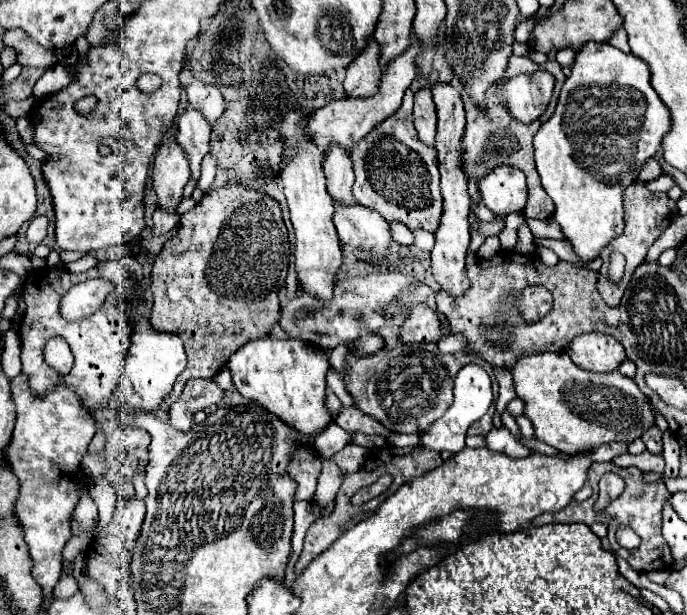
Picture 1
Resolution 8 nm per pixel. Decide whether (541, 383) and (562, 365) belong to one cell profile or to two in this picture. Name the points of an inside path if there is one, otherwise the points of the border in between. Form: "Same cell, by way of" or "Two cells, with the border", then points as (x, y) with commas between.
Same cell, by way of (551, 377)

